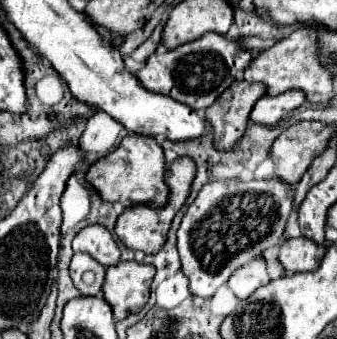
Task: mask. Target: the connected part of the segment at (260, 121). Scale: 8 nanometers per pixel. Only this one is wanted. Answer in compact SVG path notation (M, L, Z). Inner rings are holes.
M285 91L283 95L275 97L263 95L251 111L251 121L257 125L275 125L283 115L287 115L289 111L297 109L303 103L305 99L303 95L299 95L299 91Z

